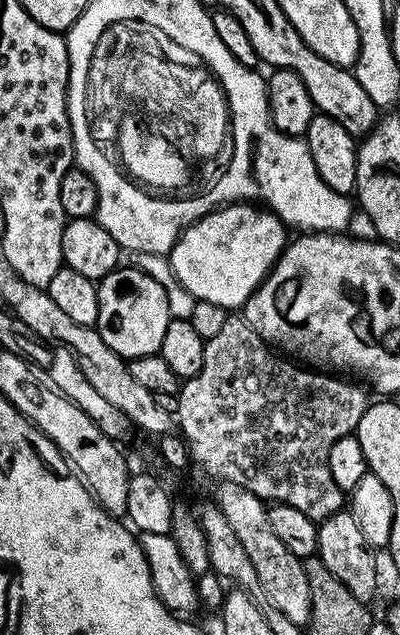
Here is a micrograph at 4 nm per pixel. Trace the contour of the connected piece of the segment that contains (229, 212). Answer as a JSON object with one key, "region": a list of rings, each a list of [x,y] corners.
{"region":[[[230,204],[211,211],[194,226],[186,228],[181,233],[180,240],[174,244],[172,252],[167,255],[167,262],[173,265],[173,274],[190,294],[190,299],[219,304],[226,312],[233,312],[236,311],[233,310],[236,306],[237,309],[244,307],[279,260],[287,245],[285,233],[285,223],[279,221],[272,210],[257,204]]]}

